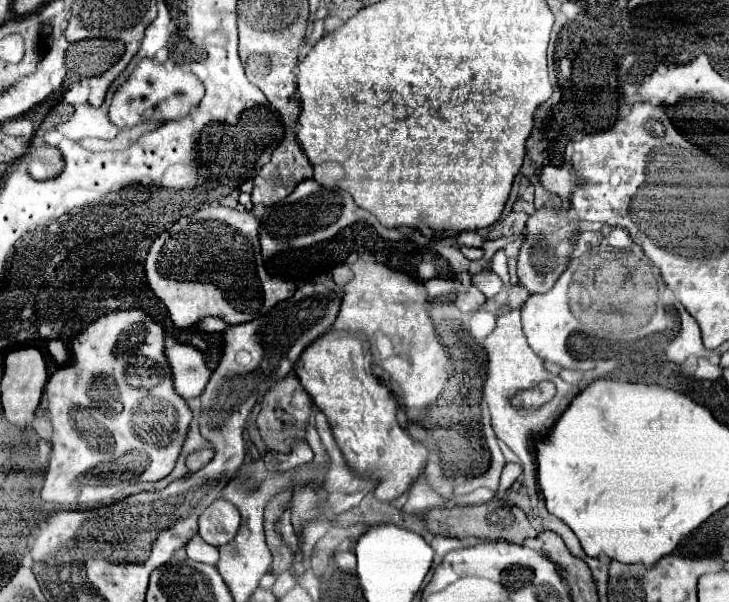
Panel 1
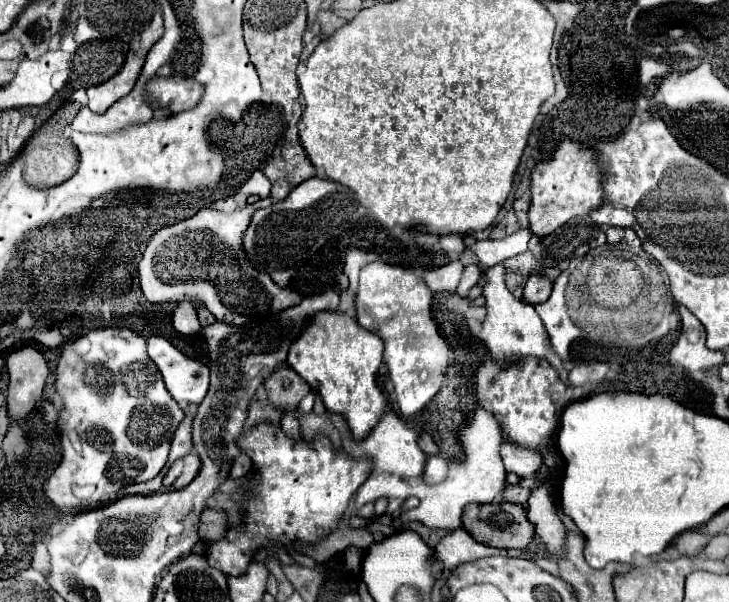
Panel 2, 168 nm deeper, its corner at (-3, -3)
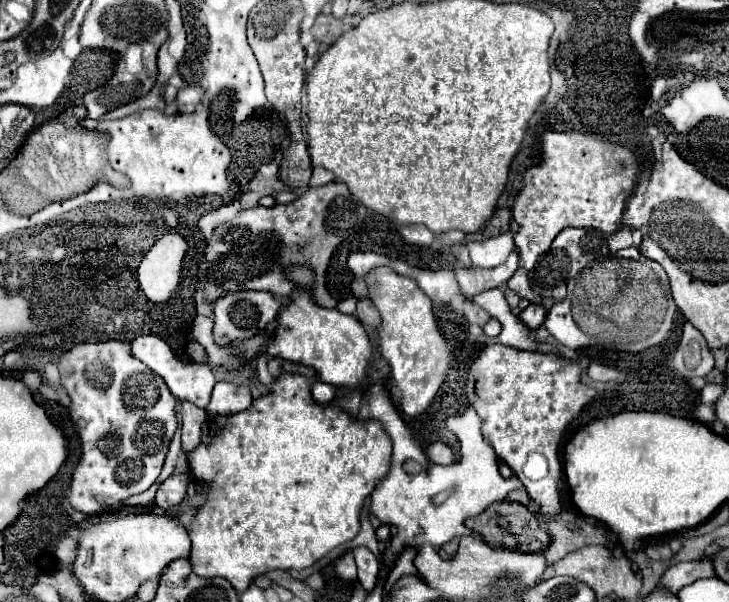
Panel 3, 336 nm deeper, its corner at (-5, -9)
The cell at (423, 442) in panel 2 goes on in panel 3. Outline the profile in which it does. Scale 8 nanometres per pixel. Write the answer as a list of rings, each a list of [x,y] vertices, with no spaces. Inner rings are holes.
[[[432,443],[428,449],[426,449],[426,455],[432,463],[440,463],[440,465],[450,465],[454,461],[454,455],[452,455],[452,449],[444,443]]]

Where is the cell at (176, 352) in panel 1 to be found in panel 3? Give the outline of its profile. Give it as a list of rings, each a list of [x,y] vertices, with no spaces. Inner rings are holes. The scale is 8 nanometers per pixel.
[[[144,335],[144,337],[134,339],[134,341],[132,341],[132,355],[136,355],[142,363],[146,363],[154,373],[158,373],[158,375],[162,377],[162,379],[166,381],[170,393],[172,393],[178,401],[190,401],[190,403],[194,403],[194,405],[200,407],[200,409],[204,409],[204,407],[208,405],[212,387],[214,387],[214,383],[216,383],[216,377],[214,377],[212,369],[210,369],[206,363],[204,363],[204,365],[198,365],[198,363],[182,363],[182,361],[172,353],[172,349],[168,347],[168,343],[162,341],[160,337],[156,337],[156,335]]]

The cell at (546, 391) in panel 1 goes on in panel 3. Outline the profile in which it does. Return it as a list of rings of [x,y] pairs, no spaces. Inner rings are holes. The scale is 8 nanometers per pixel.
[[[486,345],[470,367],[466,395],[482,419],[482,435],[486,443],[492,445],[496,455],[524,483],[530,499],[538,503],[538,515],[544,521],[556,519],[562,511],[558,497],[558,481],[562,477],[558,447],[564,429],[590,399],[588,387],[580,383],[580,367],[550,353]],[[530,451],[538,451],[548,459],[550,471],[544,479],[530,481],[522,475],[522,465]]]

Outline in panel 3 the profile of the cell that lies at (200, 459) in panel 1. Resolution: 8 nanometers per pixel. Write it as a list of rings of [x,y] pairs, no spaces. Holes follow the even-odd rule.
[[[178,473],[178,475],[170,475],[164,483],[160,483],[158,493],[156,493],[156,505],[160,509],[170,509],[174,505],[178,505],[188,491],[188,485],[192,481],[190,473]]]

